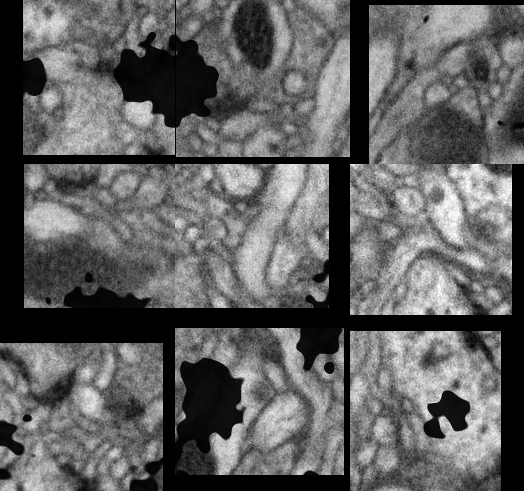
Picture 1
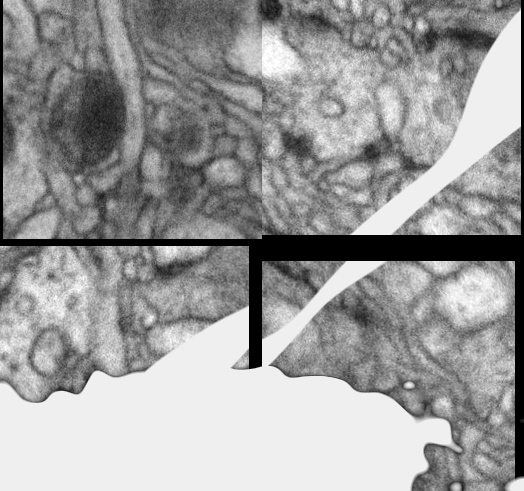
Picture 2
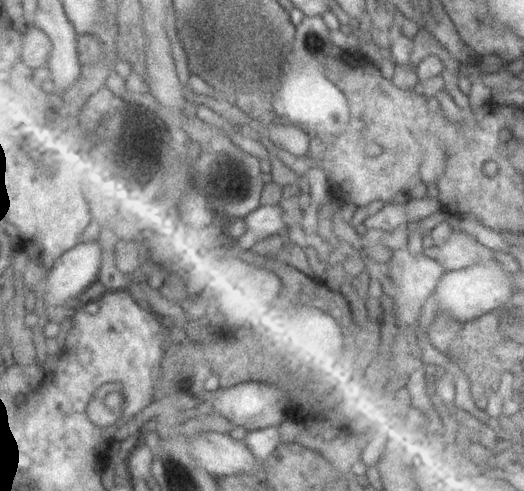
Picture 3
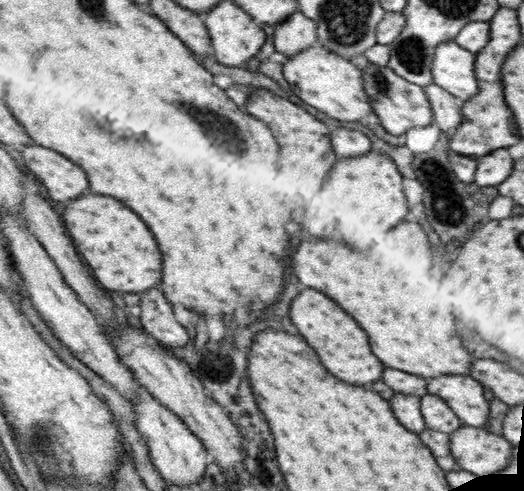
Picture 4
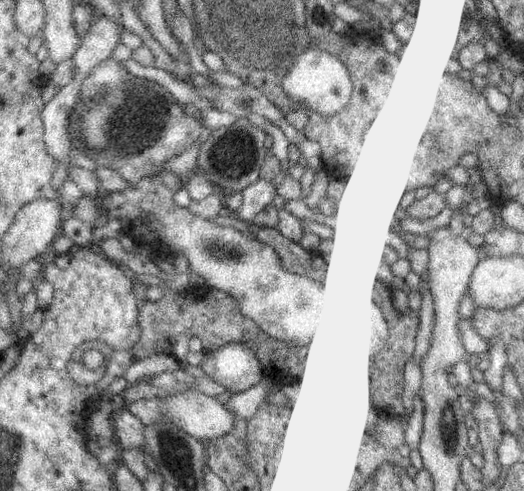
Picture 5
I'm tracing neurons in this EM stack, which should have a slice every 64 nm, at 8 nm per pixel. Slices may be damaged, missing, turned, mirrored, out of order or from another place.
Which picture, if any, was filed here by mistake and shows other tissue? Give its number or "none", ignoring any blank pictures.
4

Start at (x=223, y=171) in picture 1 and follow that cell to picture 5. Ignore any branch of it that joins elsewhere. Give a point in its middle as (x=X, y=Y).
(x=259, y=194)

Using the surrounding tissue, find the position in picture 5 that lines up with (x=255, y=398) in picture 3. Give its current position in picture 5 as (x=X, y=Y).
(x=238, y=360)

